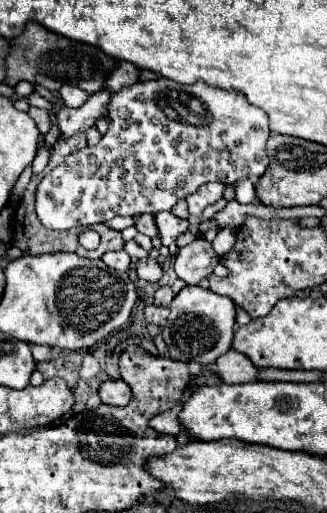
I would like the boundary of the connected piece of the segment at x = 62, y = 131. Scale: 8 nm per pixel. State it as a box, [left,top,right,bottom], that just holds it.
[53,89,111,137]

